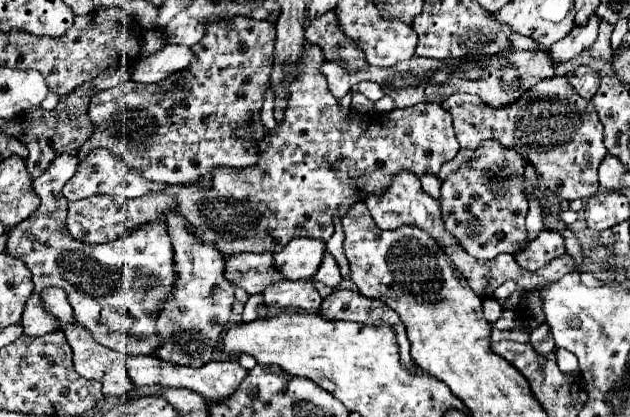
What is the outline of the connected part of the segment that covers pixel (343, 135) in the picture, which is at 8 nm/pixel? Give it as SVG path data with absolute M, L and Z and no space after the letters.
M306 45L304 57L298 67L302 69L298 77L286 75L284 85L290 89L288 109L284 111L284 121L278 123L276 131L266 135L260 145L258 165L246 167L244 171L230 171L222 167L214 171L214 187L204 189L196 185L168 185L166 193L152 193L142 199L120 199L114 195L92 195L88 199L68 203L68 233L86 243L106 243L122 237L126 231L136 229L150 221L164 221L164 213L170 207L182 211L188 225L206 243L214 243L222 253L278 253L294 237L314 237L328 241L334 233L332 219L344 217L354 203L360 203L370 195L370 191L386 191L390 179L398 171L410 171L416 177L438 175L442 163L456 157L460 143L452 129L450 113L440 103L418 103L406 109L394 109L388 113L362 115L354 109L340 109L338 99L328 91L326 77L318 71L324 63L318 45Z

